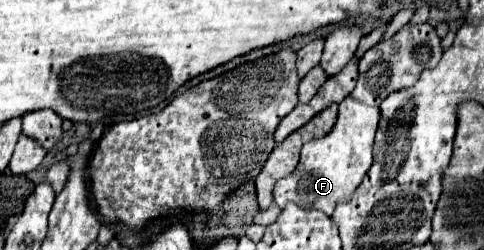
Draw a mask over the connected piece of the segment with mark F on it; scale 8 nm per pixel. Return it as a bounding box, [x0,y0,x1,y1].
[274,97,380,217]

